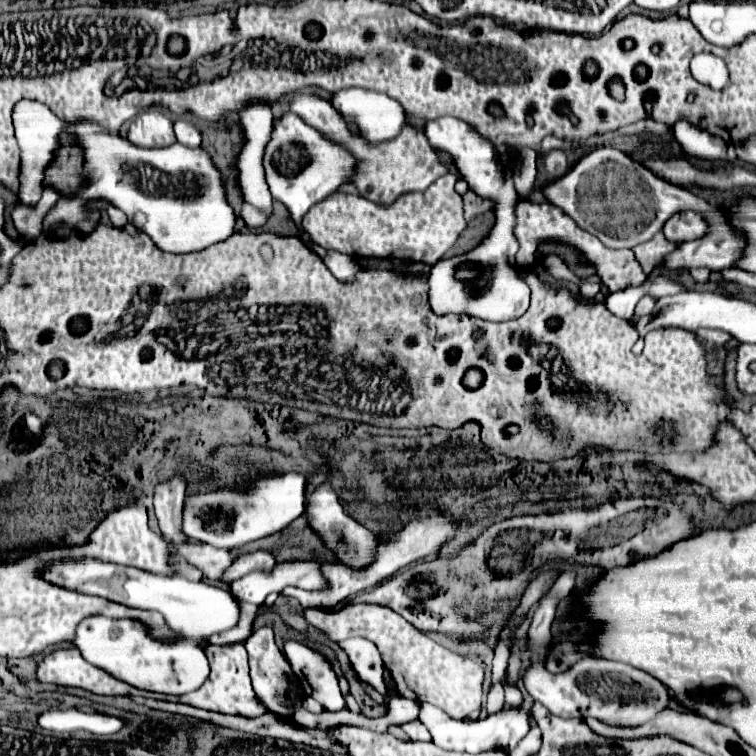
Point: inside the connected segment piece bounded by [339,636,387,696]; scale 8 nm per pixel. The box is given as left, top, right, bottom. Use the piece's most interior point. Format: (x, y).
(364, 657)

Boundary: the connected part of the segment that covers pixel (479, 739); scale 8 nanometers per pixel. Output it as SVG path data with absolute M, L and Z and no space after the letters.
M421 704L419 720L427 726L427 730L433 736L433 742L443 750L453 752L469 752L469 754L481 754L487 750L513 750L517 742L529 732L529 710L525 708L513 708L513 710L501 710L497 714L489 714L483 720L455 720L447 716L443 710L439 710L433 704Z

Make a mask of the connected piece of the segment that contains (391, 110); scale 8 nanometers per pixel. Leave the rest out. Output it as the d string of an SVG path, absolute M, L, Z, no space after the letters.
M347 88L347 90L339 90L331 96L331 106L343 116L345 122L355 122L359 134L363 138L367 138L371 144L379 144L379 142L387 142L398 136L403 125L407 121L407 117L402 105L393 98L389 98L383 92L373 92L367 88Z

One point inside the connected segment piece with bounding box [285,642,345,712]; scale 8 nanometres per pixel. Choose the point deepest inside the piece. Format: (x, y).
(319, 681)

